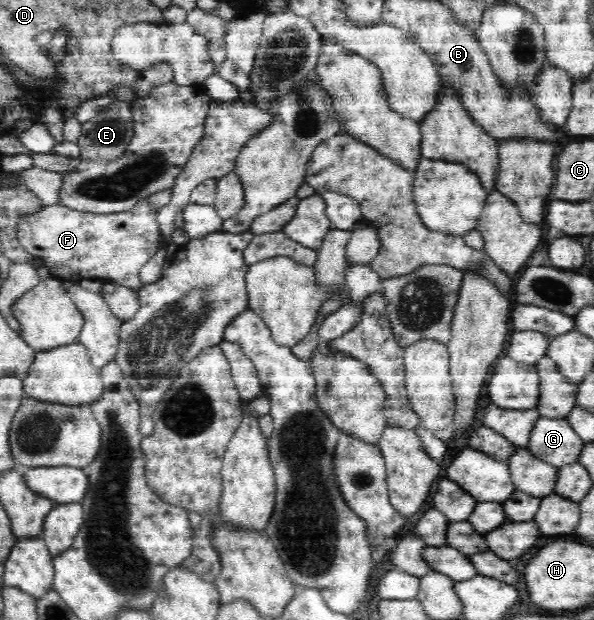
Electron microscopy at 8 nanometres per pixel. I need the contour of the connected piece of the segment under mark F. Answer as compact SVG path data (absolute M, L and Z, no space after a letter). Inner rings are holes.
M147 199L137 203L131 211L119 214L77 211L61 203L44 206L37 213L21 217L17 223L17 239L25 252L41 260L58 280L110 281L138 292L143 286L141 269L161 247L157 210Z

